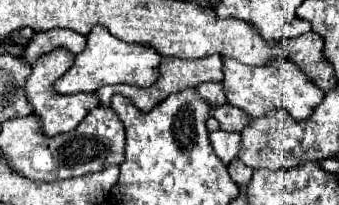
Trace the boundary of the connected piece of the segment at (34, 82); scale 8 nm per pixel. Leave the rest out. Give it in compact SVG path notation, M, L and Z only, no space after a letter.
M56 48L56 50L52 50L50 54L44 54L42 58L38 58L38 60L32 64L32 74L28 76L26 86L24 86L24 96L28 98L28 102L30 102L30 106L32 106L32 114L38 118L44 136L56 136L56 134L74 130L74 128L84 120L84 116L86 116L92 108L96 108L96 98L94 98L92 94L60 96L60 94L56 94L56 92L50 90L50 86L72 66L72 62L74 62L74 56L72 56L68 50Z

